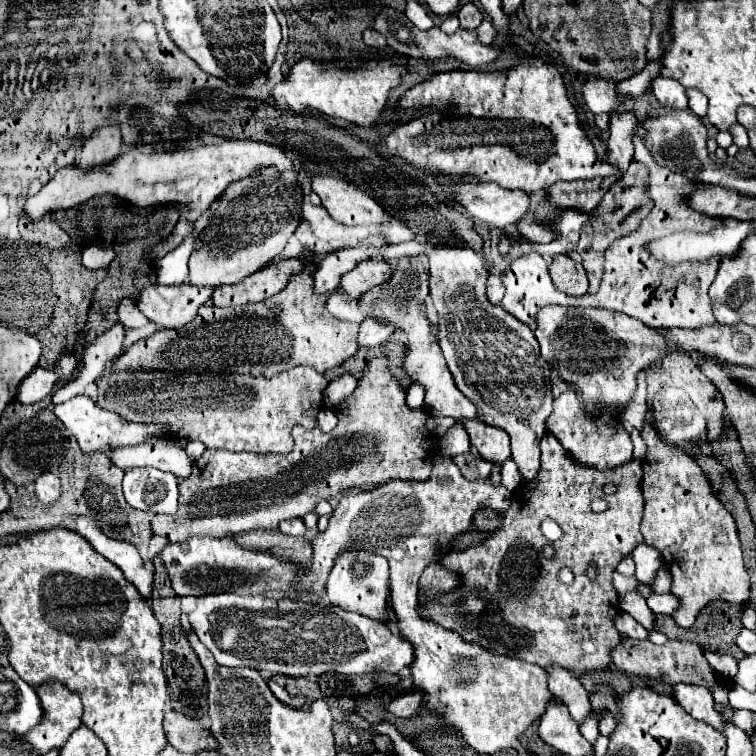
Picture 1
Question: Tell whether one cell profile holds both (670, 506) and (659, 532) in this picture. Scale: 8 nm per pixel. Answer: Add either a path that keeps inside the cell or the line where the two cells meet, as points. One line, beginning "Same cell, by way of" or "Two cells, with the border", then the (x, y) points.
Same cell, by way of (665, 517)

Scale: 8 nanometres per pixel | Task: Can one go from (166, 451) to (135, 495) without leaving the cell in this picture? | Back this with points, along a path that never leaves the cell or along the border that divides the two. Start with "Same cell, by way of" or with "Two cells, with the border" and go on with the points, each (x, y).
Two cells, with the border (125, 471), (138, 469), (139, 467), (152, 467), (163, 470), (165, 473), (172, 473), (180, 480)

